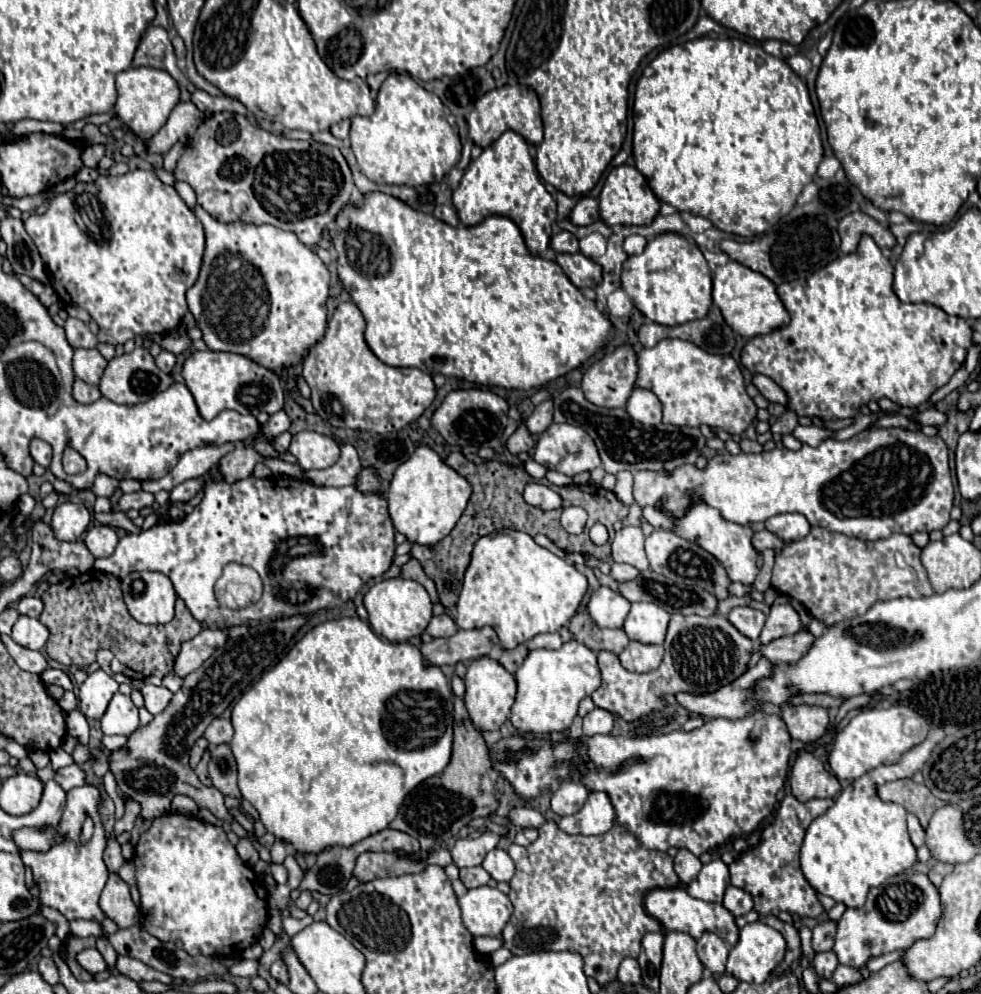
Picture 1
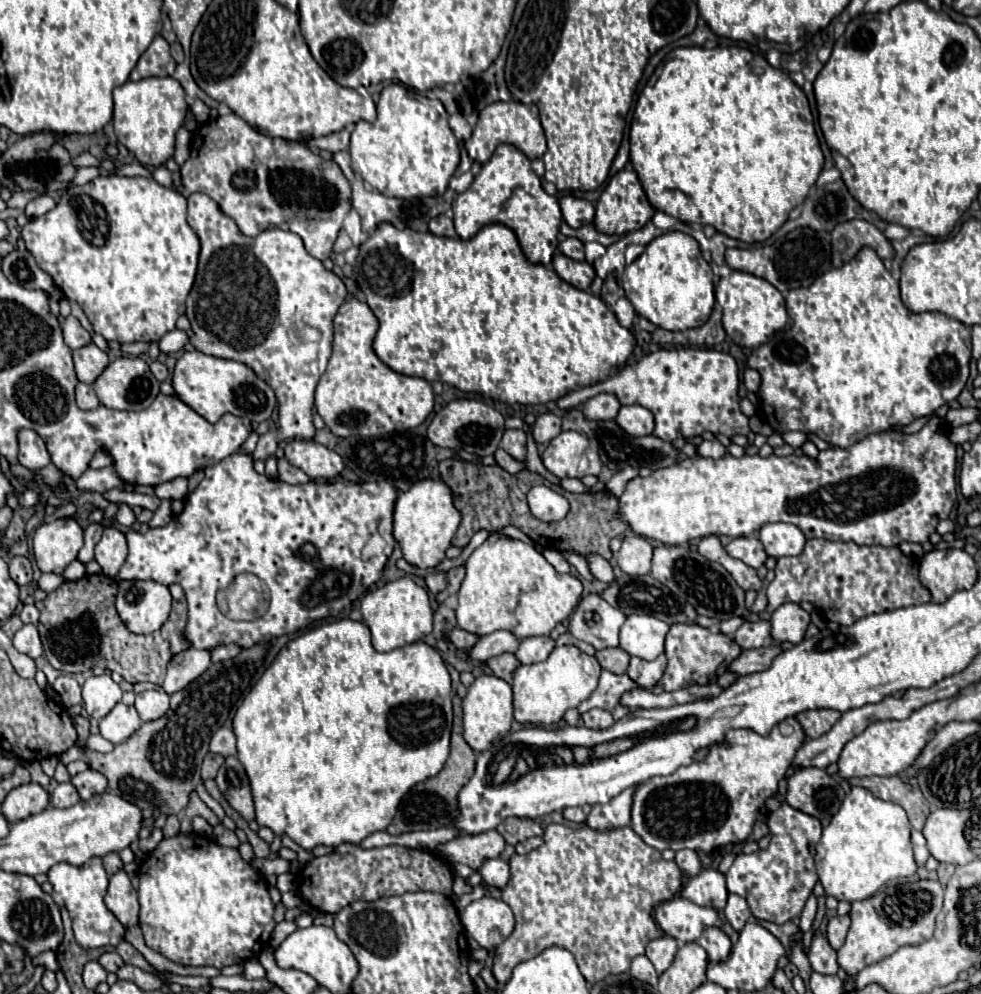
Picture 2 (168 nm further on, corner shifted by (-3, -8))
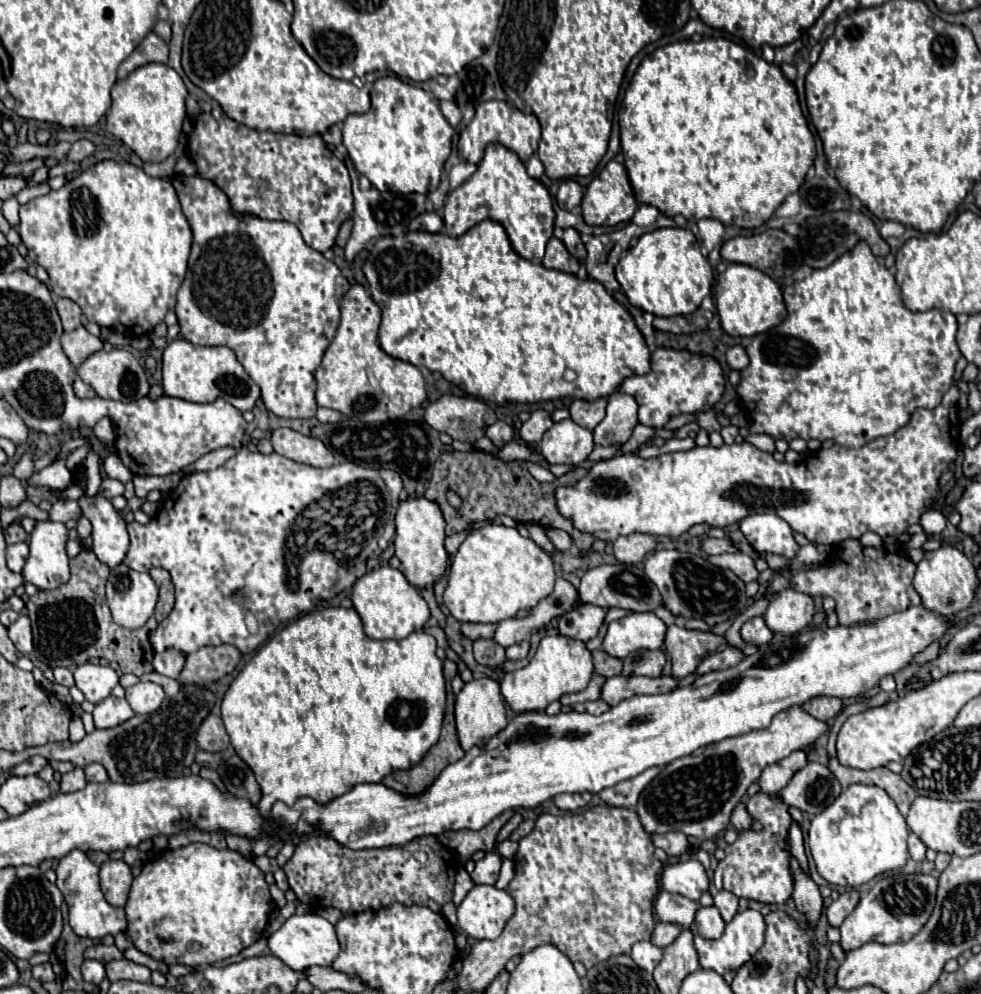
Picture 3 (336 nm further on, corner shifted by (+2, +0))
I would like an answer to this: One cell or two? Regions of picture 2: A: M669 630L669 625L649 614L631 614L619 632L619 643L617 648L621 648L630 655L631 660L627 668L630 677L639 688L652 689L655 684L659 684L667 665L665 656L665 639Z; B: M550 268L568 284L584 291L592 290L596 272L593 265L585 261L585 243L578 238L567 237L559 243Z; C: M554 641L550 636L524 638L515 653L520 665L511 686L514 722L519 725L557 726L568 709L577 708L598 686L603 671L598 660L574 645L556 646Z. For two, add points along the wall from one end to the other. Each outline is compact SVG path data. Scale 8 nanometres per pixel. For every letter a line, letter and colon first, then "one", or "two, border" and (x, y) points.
A: two, border (664, 653), (650, 660), (637, 656), (631, 657)
B: two, border (558, 252), (578, 261), (584, 261)
C: two, border (555, 645), (542, 661), (520, 665)

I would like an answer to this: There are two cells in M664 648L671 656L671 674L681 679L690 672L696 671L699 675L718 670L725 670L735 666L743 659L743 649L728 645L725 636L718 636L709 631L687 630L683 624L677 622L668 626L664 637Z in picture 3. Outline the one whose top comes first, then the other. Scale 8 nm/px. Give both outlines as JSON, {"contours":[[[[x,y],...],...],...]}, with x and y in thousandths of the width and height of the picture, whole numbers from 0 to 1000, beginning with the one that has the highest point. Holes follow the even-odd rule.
{"contours":[[[[690,626],[681,630],[677,641],[677,652],[684,660],[684,678],[694,683],[709,675],[717,662],[736,656],[742,651],[739,640],[723,635],[700,634]]],[[[742,649],[736,656],[730,656],[730,658],[717,662],[714,669],[710,669],[709,677],[717,679],[723,676],[742,673],[753,668],[757,661],[757,653],[752,650]]]]}

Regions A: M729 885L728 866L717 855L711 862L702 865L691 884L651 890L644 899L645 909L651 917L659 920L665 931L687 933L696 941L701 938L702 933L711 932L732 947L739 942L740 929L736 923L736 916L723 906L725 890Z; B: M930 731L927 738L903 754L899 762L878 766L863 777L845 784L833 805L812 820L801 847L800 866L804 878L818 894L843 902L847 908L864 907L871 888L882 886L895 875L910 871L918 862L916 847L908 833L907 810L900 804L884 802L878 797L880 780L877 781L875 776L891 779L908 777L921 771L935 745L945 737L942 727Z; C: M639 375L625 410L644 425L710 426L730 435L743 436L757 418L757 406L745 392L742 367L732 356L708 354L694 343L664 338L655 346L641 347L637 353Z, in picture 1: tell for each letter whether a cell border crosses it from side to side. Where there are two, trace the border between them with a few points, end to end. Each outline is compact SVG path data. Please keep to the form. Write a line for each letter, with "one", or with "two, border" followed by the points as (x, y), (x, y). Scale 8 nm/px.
A: two, border (685, 886), (685, 889), (698, 899), (722, 903)
B: one
C: two, border (636, 387), (649, 389), (658, 399), (662, 408), (662, 422)

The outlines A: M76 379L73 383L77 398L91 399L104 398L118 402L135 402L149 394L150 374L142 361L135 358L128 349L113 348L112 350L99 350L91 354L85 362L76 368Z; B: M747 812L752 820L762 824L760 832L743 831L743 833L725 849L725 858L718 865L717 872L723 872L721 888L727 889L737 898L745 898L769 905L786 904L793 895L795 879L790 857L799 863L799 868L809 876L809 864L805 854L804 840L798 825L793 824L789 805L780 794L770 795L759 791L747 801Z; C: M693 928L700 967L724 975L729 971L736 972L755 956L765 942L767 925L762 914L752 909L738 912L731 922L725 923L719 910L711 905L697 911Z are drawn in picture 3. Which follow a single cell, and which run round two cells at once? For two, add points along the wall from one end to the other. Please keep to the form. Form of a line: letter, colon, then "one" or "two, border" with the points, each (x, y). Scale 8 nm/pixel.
A: two, border (77, 377), (80, 377), (94, 391), (96, 396)
B: two, border (793, 824), (787, 835), (791, 855)
C: two, border (726, 923), (724, 930), (717, 939), (705, 939), (695, 933)

